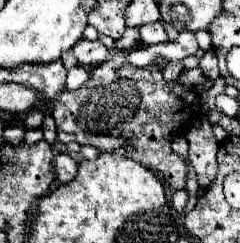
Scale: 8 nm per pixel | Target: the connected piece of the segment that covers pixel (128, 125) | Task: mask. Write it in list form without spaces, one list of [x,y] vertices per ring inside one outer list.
[[[123,51],[111,53],[107,61],[101,65],[95,65],[91,69],[91,77],[87,83],[83,83],[77,91],[63,91],[51,113],[56,123],[57,139],[61,143],[71,143],[77,141],[81,145],[93,145],[99,151],[113,153],[119,147],[137,147],[137,161],[141,161],[145,167],[151,171],[157,171],[159,177],[173,189],[185,189],[187,183],[187,163],[181,155],[175,155],[171,149],[171,139],[177,135],[181,129],[185,129],[195,115],[201,115],[203,103],[199,95],[181,85],[177,79],[175,81],[165,81],[161,67],[153,61],[147,67],[135,67],[127,61],[127,55]]]

